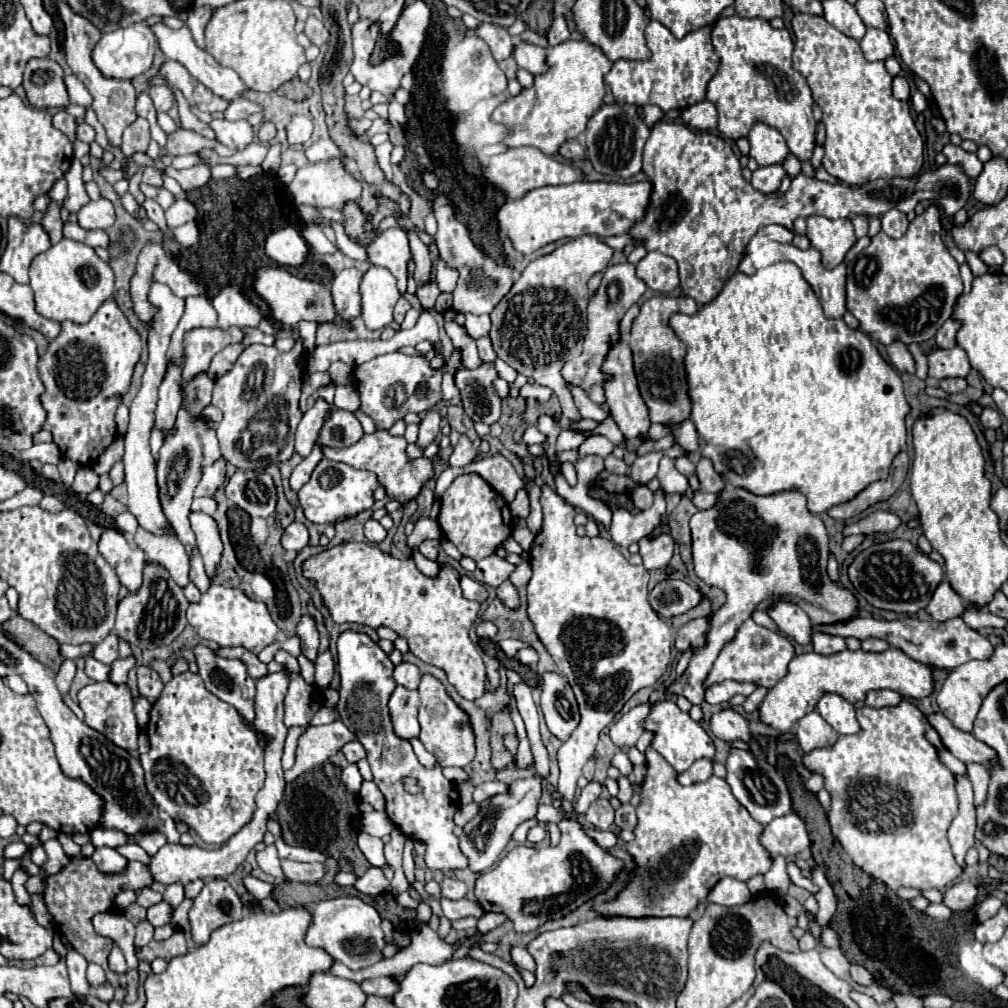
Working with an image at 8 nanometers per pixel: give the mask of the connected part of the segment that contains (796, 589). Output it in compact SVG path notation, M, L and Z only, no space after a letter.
M725 487L719 493L717 503L707 509L707 511L697 511L691 517L691 537L693 537L693 565L695 565L695 575L703 579L707 585L719 587L727 593L725 605L713 615L711 631L707 637L707 647L703 651L695 653L689 661L687 671L683 673L681 679L677 679L669 691L675 695L687 697L693 705L703 703L705 687L703 679L707 677L707 671L711 669L711 663L723 649L727 641L733 639L735 631L739 629L739 623L747 621L753 611L767 611L771 603L783 599L799 605L815 625L825 625L825 623L837 623L837 621L847 621L855 615L857 599L853 597L851 591L835 585L827 577L827 559L829 559L829 537L825 531L823 521L807 511L807 501L805 495L799 491L781 491L775 495L755 495L747 489L741 487Z

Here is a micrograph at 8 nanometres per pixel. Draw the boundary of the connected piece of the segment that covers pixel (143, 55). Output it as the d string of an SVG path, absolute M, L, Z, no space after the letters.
M131 23L129 27L121 27L111 33L105 33L99 39L99 43L93 49L93 63L105 77L133 79L151 67L155 49L157 49L157 39L151 31L151 27L145 23Z

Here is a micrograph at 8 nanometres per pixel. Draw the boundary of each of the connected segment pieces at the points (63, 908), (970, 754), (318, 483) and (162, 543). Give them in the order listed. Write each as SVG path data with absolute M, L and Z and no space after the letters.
M73 857L71 863L67 867L63 867L57 875L51 875L45 879L47 881L47 887L45 887L45 893L43 893L43 899L45 899L45 905L49 909L49 913L53 915L55 919L55 925L57 925L57 931L63 931L63 935L67 935L71 947L75 951L79 951L89 963L97 963L105 969L105 975L107 975L107 981L113 985L113 987L123 987L127 991L125 995L125 1001L127 1003L133 1003L137 999L137 971L127 971L123 975L117 975L113 973L109 967L107 967L107 953L111 951L113 947L113 941L107 939L107 937L101 937L95 933L93 925L91 925L91 917L95 913L101 913L101 911L109 911L113 907L113 897L123 891L123 889L141 889L141 887L147 887L153 883L151 875L147 875L147 867L145 863L139 863L139 861L129 861L127 867L121 871L121 873L101 873L97 869L97 865L93 863L93 859L85 857L85 859L77 859Z
M935 713L929 717L929 723L933 725L933 729L939 731L943 745L963 763L971 763L971 761L983 763L983 765L997 763L997 751L993 747L989 747L983 741L977 741L971 733L955 729L945 715Z
M321 459L311 473L311 479L297 491L299 505L305 517L311 523L335 523L343 519L351 519L365 509L371 509L375 499L373 491L379 487L377 475L371 471L353 469L347 463L335 463L329 459Z
M139 527L135 533L135 543L145 551L149 561L155 561L167 567L175 583L179 583L181 587L189 583L187 581L187 553L183 543L175 537L173 531L169 531L167 535L153 535L145 531L143 527Z

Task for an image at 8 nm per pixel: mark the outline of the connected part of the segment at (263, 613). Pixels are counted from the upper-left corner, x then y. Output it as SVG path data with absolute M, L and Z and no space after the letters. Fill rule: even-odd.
M211 583L211 587L201 595L199 603L191 603L187 609L187 621L193 625L199 637L219 643L219 647L247 647L259 653L263 647L273 643L277 625L273 623L265 603L251 601L241 589L227 589L223 585Z

